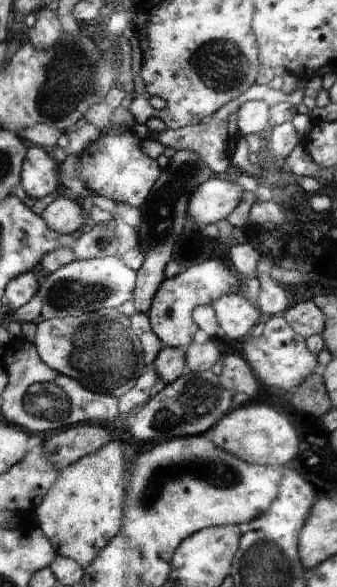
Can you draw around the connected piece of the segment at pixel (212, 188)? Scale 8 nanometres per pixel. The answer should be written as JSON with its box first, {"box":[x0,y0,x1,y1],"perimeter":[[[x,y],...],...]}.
{"box":[189,177,245,224],"perimeter":[[[213,177],[203,183],[190,205],[189,214],[196,223],[217,224],[242,201],[245,189],[238,182]]]}

